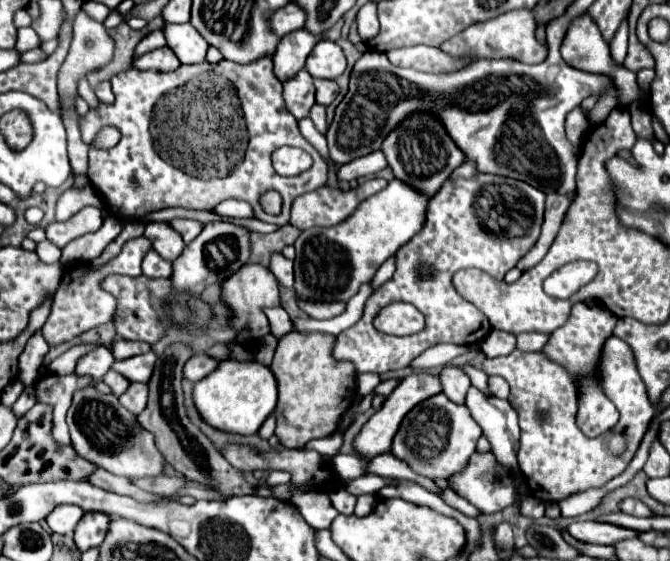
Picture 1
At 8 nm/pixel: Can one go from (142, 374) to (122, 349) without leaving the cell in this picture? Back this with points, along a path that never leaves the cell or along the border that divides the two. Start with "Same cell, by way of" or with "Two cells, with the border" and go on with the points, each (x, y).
Two cells, with the border (116, 360), (129, 359), (129, 357), (134, 357), (135, 355), (142, 355), (148, 353), (151, 350)

